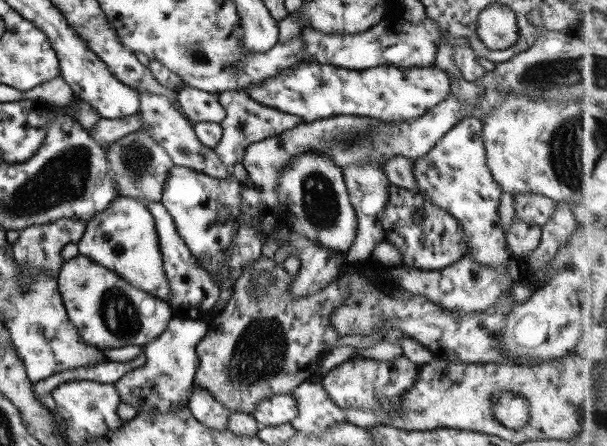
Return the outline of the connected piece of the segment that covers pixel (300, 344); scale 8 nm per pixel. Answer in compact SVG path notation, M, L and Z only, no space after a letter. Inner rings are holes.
M260 257L249 266L242 268L237 280L232 284L232 292L225 306L218 312L213 321L208 324L208 329L203 338L195 345L197 368L193 377L193 385L206 390L217 402L233 412L251 414L264 398L272 394L290 394L292 390L306 379L316 374L320 358L324 352L334 346L349 344L345 336L339 340L339 335L330 325L330 312L341 303L344 303L349 294L349 287L344 276L338 276L315 295L298 296L292 298L287 293L289 283L293 280L281 265L271 261L271 257ZM254 274L270 274L274 281L267 294L253 294L249 280Z

